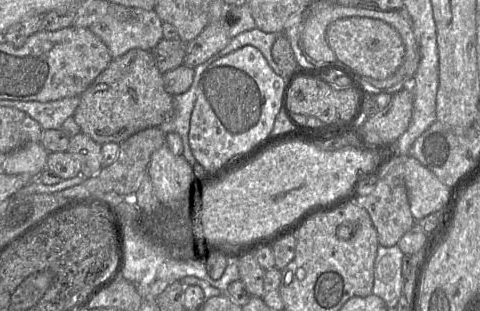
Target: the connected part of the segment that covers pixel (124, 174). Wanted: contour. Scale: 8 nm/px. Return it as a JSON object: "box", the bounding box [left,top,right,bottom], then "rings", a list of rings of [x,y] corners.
{"box":[52,126,166,198],"rings":[[[160,126],[135,133],[119,144],[117,158],[111,165],[103,167],[96,176],[84,179],[79,185],[52,194],[60,194],[66,198],[83,198],[93,197],[93,193],[102,191],[133,197],[146,176],[152,154],[165,144],[165,137],[166,134]]]}

